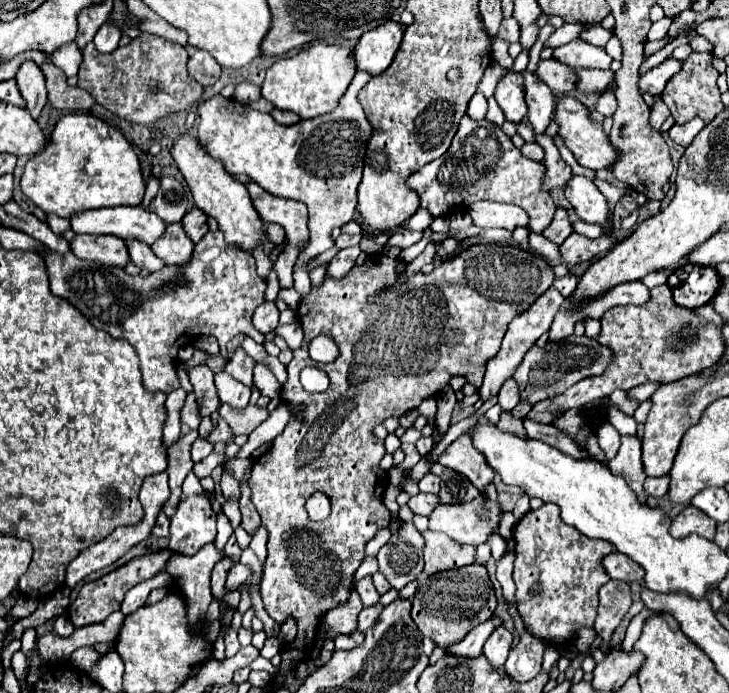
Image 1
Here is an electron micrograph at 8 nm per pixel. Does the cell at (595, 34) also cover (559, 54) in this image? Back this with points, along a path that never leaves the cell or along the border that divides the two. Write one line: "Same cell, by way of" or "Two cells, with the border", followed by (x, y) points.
Two cells, with the border (579, 39), (583, 40), (584, 42), (587, 42), (588, 44), (593, 44), (594, 46), (604, 47)

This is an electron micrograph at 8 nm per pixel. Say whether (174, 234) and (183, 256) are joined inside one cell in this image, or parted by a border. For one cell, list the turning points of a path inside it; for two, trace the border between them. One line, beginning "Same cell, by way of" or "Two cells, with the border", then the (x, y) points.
Same cell, by way of (183, 239)

